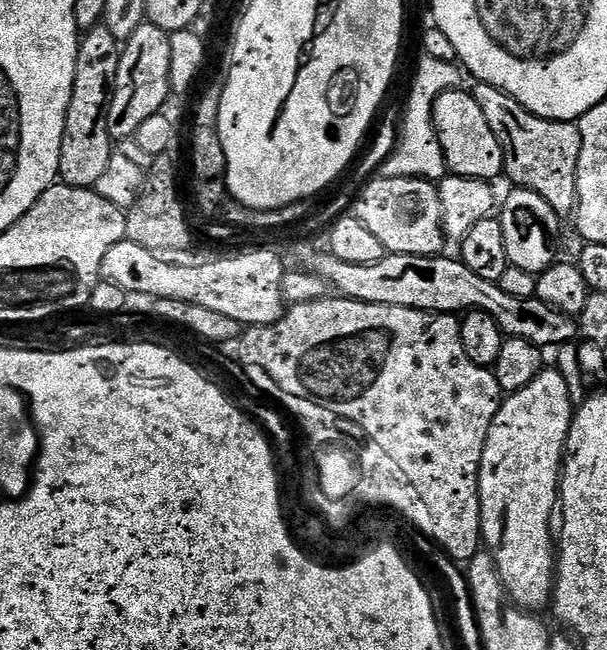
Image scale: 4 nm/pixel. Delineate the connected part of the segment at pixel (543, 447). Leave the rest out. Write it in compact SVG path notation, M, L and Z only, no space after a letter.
M545 370L522 390L511 393L501 403L486 438L480 467L480 535L492 555L500 581L513 604L525 610L547 609L552 599L556 575L554 551L554 513L558 508L560 478L564 467L564 445L572 425L574 405L566 390L566 378L555 370Z

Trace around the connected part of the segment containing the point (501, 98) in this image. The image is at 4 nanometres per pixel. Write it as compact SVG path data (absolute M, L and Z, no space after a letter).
M477 83L475 87L471 89L472 97L478 102L482 114L486 114L486 122L490 122L490 130L494 130L494 138L498 138L502 146L504 176L512 179L511 183L515 187L534 190L534 194L542 194L542 198L550 202L557 216L571 217L575 213L578 198L578 154L582 150L579 127L566 120L547 120L541 116L535 116L530 110L526 110L526 106L519 104L513 96L489 84Z

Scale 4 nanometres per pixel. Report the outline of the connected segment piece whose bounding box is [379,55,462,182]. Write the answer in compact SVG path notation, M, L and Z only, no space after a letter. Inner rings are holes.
M421 55L419 59L416 77L412 80L412 93L408 96L408 109L404 112L404 125L400 128L400 141L397 142L392 157L381 166L379 175L383 178L419 178L439 182L449 175L449 170L444 151L436 137L432 111L439 96L461 87L462 72L456 64L438 62L438 58Z

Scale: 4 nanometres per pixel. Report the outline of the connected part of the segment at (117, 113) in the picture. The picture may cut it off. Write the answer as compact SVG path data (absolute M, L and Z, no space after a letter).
M143 22L123 41L116 86L108 107L108 132L113 141L135 137L146 118L157 115L170 97L170 35L151 22Z

